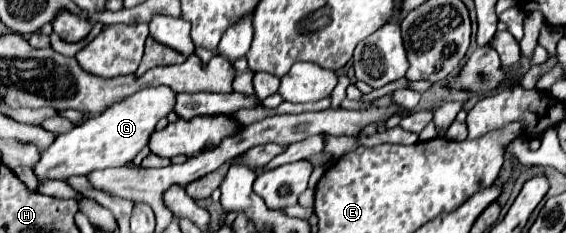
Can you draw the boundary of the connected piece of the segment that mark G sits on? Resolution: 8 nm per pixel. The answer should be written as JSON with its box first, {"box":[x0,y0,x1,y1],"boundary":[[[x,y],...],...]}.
{"box":[33,87,177,179],"boundary":[[[147,87],[105,113],[89,117],[81,125],[75,125],[73,131],[57,135],[53,145],[47,151],[41,151],[41,159],[33,169],[35,175],[39,179],[67,179],[69,175],[87,175],[95,169],[123,167],[149,143],[157,121],[173,111],[175,99],[177,93],[169,87]]]}

